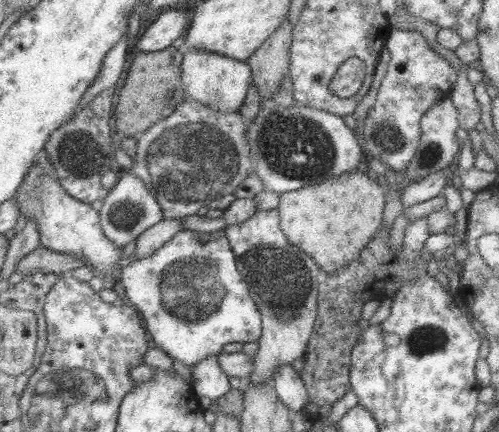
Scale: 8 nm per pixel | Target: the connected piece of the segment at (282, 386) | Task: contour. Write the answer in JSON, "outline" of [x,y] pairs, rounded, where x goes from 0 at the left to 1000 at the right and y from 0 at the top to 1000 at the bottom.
{"outline":[[[587,845],[561,850],[561,866],[553,868],[549,894],[561,910],[561,921],[589,956],[611,954],[619,933],[619,910],[625,907],[615,894],[605,866]]]}

